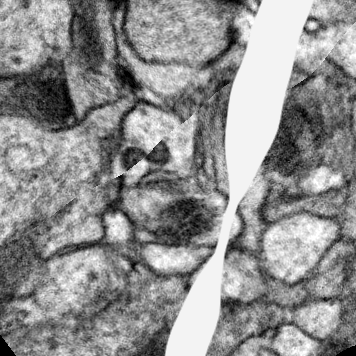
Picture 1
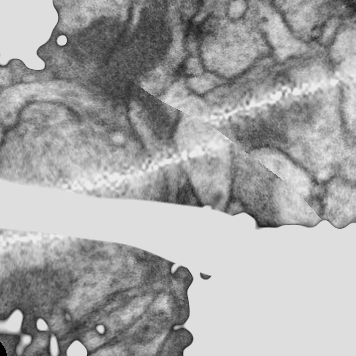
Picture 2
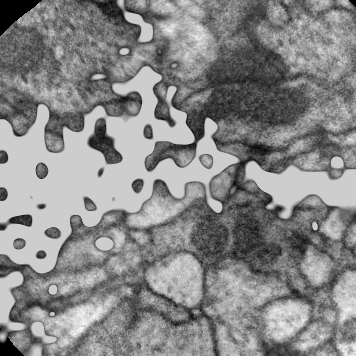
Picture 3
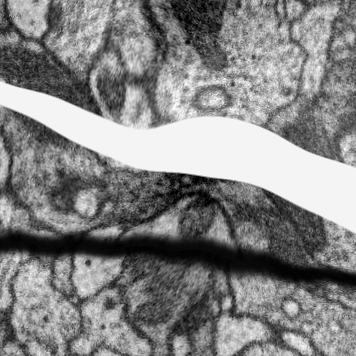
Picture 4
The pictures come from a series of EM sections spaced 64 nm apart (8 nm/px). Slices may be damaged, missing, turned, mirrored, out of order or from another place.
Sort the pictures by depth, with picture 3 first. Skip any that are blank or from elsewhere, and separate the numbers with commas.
3, 2, 4, 1

